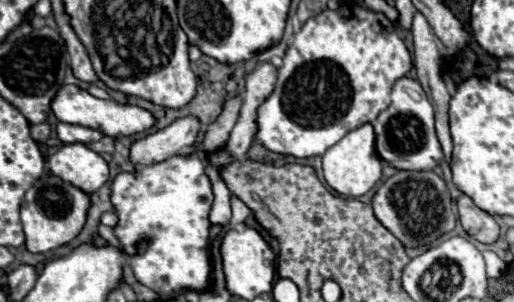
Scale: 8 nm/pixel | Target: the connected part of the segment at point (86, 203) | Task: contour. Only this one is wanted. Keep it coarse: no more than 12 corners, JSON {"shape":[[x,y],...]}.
{"shape":[[54,173],[20,207],[26,247],[44,253],[84,227],[90,195]]}

